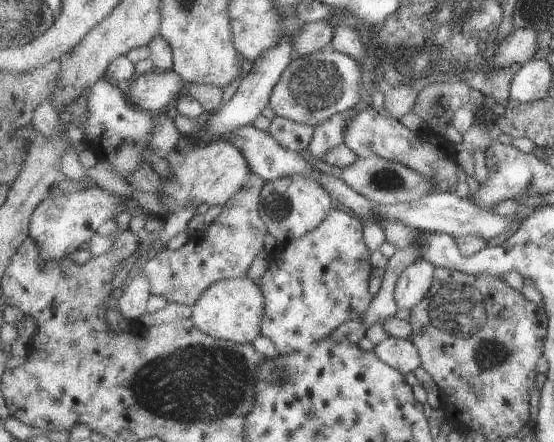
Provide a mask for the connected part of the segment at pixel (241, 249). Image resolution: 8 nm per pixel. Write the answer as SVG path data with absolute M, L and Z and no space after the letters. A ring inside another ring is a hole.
M252 171L243 190L222 207L222 213L203 233L191 235L188 243L177 250L163 249L157 256L140 265L139 270L151 283L153 295L167 297L184 308L191 308L216 282L246 277L254 259L264 249L268 233L271 233L260 217L262 190L267 182L267 179Z

